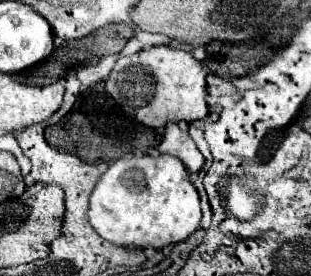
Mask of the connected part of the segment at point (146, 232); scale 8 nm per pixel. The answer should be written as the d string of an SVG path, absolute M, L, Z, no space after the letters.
M142 155L118 159L108 167L90 195L86 217L92 229L112 245L162 249L192 235L200 225L202 211L198 191L178 157Z

